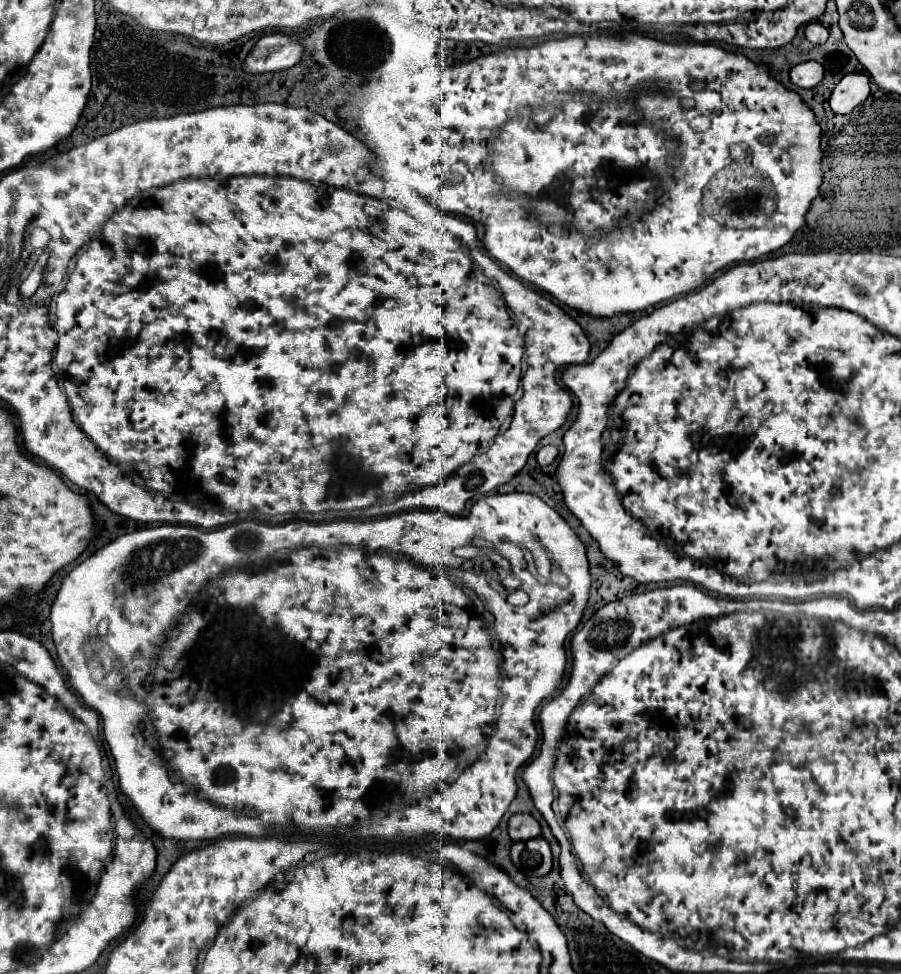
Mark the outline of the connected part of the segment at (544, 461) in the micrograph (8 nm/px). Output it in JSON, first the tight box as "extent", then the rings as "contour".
{"extent":[537,445,557,465],"contour":[[[545,445],[545,447],[541,447],[539,451],[537,451],[537,463],[539,465],[549,465],[549,463],[553,463],[553,459],[557,457],[557,447],[553,447],[553,445]]]}

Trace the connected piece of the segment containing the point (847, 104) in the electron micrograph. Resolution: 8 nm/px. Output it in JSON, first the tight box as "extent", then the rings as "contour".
{"extent":[831,73,869,113],"contour":[[[847,73],[831,93],[831,109],[835,113],[851,113],[869,97],[869,77],[865,73]]]}

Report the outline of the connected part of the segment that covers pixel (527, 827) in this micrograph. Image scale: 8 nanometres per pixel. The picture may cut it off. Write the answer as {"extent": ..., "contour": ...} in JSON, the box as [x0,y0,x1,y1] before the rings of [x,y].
{"extent":[507,813,541,841],"contour":[[[519,813],[519,815],[513,815],[509,819],[507,831],[509,831],[509,837],[513,841],[525,841],[525,839],[539,837],[541,835],[541,825],[537,823],[537,819],[533,815]]]}

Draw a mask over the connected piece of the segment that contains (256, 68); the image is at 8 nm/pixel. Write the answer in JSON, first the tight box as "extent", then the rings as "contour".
{"extent":[245,33,303,73],"contour":[[[283,33],[261,37],[245,59],[249,73],[273,73],[297,65],[303,57],[303,45]]]}

